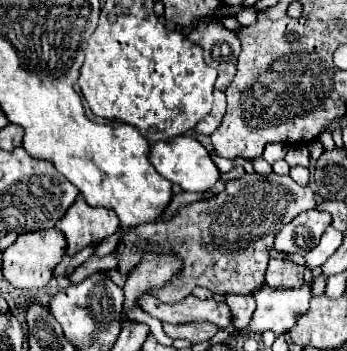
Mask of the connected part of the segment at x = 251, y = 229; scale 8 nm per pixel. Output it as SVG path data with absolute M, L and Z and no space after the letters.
M253 172L253 174L243 174L241 178L229 180L227 186L225 186L225 190L219 192L217 196L213 196L213 198L209 198L209 200L193 202L193 204L181 208L181 210L175 214L175 218L173 218L171 222L151 222L151 224L141 224L141 226L137 226L137 228L127 230L127 234L123 236L123 240L121 240L119 248L117 248L117 252L121 252L121 256L119 256L119 270L125 272L125 274L129 274L131 268L135 268L135 266L141 262L143 252L147 252L147 250L163 252L165 242L179 242L177 250L179 250L179 254L181 254L181 258L183 258L183 270L181 270L181 274L175 276L165 288L155 290L153 296L157 296L161 302L179 302L179 300L187 298L195 286L205 286L205 288L209 288L211 292L217 292L217 294L253 294L255 290L259 290L259 288L265 284L265 270L267 270L267 262L269 262L269 252L271 252L271 248L273 248L273 238L275 238L277 232L281 230L281 226L283 226L283 224L289 224L297 214L301 214L301 212L305 212L305 210L313 210L315 206L317 206L317 202L315 202L315 192L313 192L309 186L297 184L291 176L281 176L281 174L275 174L275 172L271 172L271 174L267 174L267 176L265 176L265 174L257 174L257 172Z

